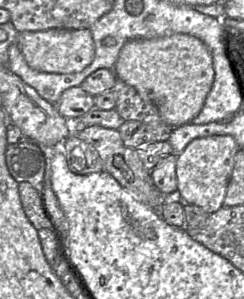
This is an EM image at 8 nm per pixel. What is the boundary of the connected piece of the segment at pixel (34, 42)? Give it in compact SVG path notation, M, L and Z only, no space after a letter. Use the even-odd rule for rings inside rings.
M51 28L18 32L16 43L27 64L40 72L78 73L89 66L95 57L95 44L90 29Z

